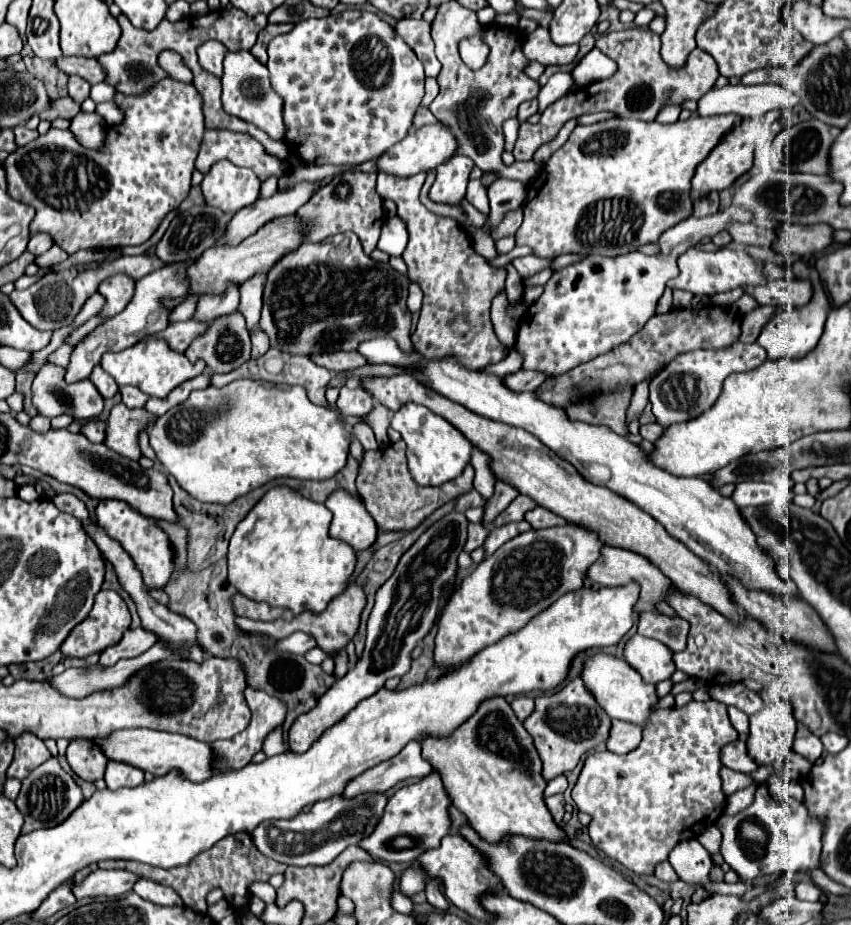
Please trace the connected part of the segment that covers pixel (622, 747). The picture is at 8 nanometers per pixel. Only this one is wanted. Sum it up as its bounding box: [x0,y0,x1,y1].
[607,720,641,754]

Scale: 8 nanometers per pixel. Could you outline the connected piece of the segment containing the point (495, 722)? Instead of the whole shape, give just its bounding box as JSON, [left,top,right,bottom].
[421,698,569,844]

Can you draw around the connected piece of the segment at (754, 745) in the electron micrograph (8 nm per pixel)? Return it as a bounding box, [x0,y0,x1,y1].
[747,700,797,764]

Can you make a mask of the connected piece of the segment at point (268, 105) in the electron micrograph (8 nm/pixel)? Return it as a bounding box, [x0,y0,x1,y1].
[221,50,283,140]

